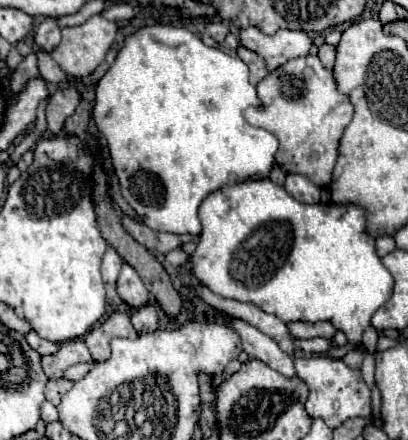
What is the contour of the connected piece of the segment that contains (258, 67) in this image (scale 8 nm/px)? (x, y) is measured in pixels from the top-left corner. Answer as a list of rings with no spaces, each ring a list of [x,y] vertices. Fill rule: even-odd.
[[[238,47],[238,57],[250,67],[250,83],[252,85],[256,85],[260,79],[264,79],[268,75],[264,59],[260,55],[256,55],[254,51],[250,51],[246,47]]]

